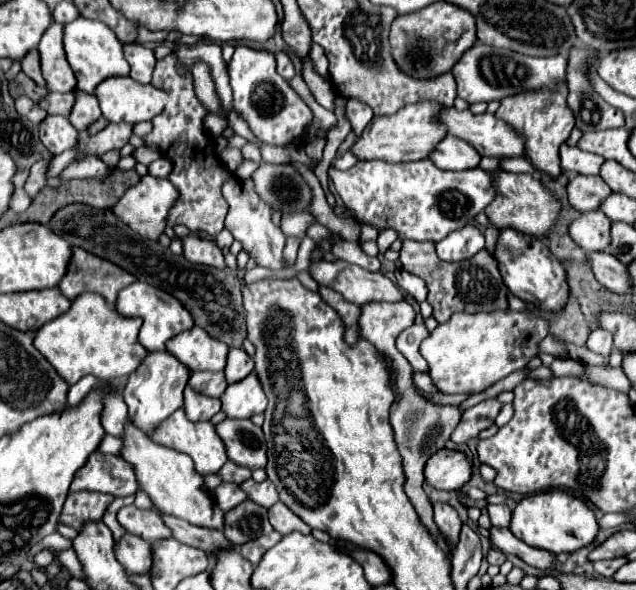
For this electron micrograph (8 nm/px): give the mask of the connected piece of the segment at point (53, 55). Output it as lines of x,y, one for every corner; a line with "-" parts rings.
53,23
39,41
41,71
47,81
47,89
55,93
69,93
77,87
77,79
65,59
63,51
63,25

